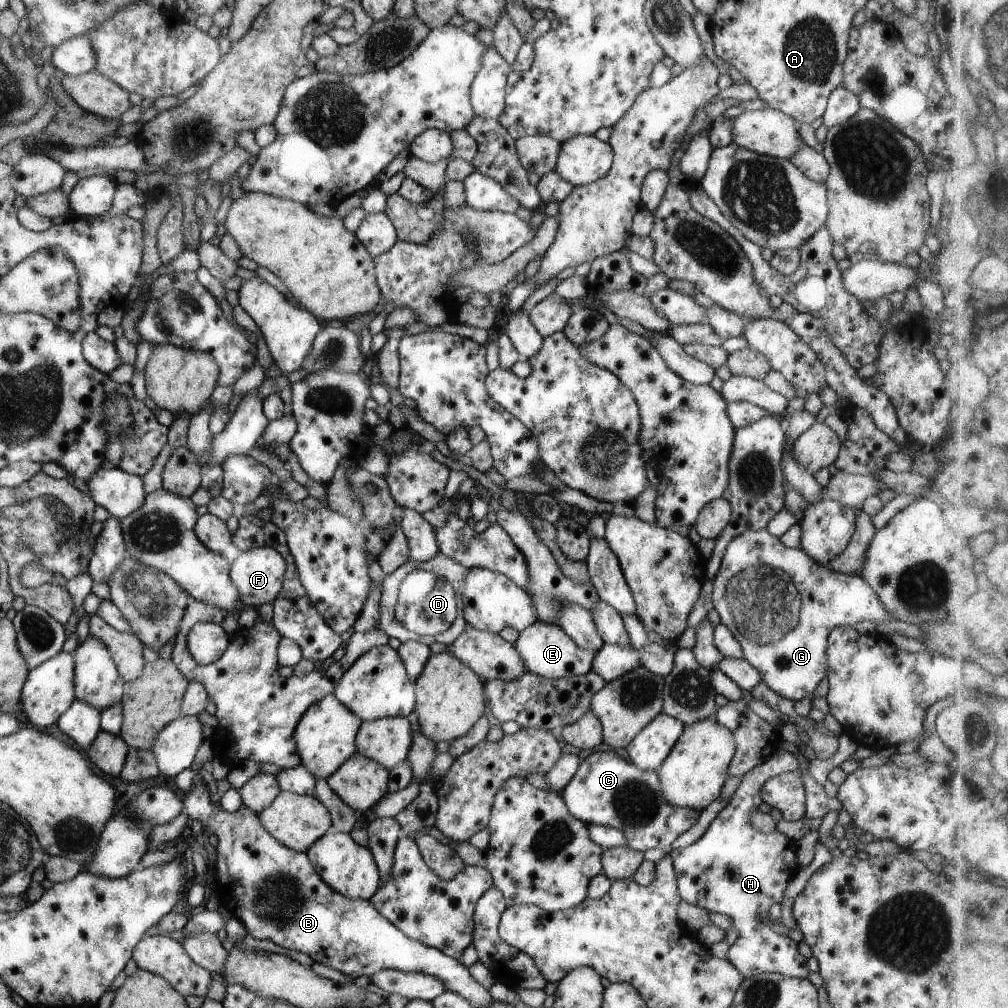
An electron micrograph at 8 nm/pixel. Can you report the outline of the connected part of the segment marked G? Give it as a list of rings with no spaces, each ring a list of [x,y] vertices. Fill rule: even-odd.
[[[766,529],[761,530],[748,530],[744,534],[734,536],[728,544],[726,544],[724,555],[722,556],[721,566],[715,578],[714,588],[712,588],[712,605],[714,610],[720,615],[720,621],[724,626],[732,632],[732,636],[736,638],[736,641],[741,645],[743,651],[743,659],[745,659],[759,674],[760,678],[766,685],[779,694],[780,696],[790,699],[791,701],[799,701],[803,698],[812,697],[818,684],[824,678],[827,678],[827,654],[828,636],[834,628],[840,627],[854,627],[858,622],[863,620],[870,620],[870,622],[878,624],[888,624],[888,622],[894,621],[894,618],[890,616],[890,612],[884,608],[884,604],[881,604],[878,596],[876,596],[874,590],[858,575],[845,574],[832,572],[828,568],[816,563],[816,560],[812,560],[802,548],[789,548],[782,544],[782,540],[772,536]]]

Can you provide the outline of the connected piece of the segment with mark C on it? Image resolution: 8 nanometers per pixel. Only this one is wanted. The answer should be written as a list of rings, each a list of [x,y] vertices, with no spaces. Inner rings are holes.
[[[607,747],[598,748],[595,752],[591,752],[590,756],[582,759],[578,771],[560,794],[574,818],[586,825],[605,825],[624,832],[626,840],[628,840],[628,847],[642,854],[652,848],[670,849],[678,836],[690,830],[697,823],[701,814],[698,810],[676,808],[672,804],[668,804],[661,795],[657,772],[641,770],[633,763],[627,763],[624,758],[620,758]]]

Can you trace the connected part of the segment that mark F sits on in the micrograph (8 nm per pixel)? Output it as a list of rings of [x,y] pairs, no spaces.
[[[268,546],[252,547],[243,551],[232,564],[230,564],[229,576],[232,584],[236,586],[238,598],[243,607],[260,608],[264,604],[274,602],[282,590],[282,584],[286,573],[286,562],[274,548]]]

